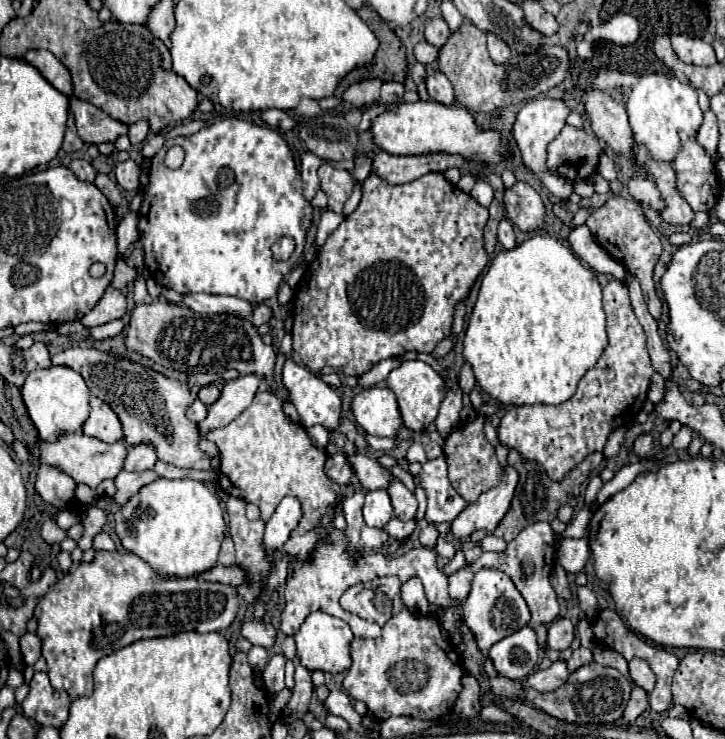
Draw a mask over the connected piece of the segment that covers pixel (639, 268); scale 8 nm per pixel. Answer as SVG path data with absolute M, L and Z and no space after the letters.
M614 195L586 219L586 227L592 231L594 239L598 241L598 245L602 249L606 249L616 261L622 261L624 267L632 275L638 277L644 299L648 303L648 311L658 321L662 317L662 301L656 295L654 281L652 281L652 271L654 271L654 265L656 265L656 261L662 253L662 243L660 243L658 235L652 231L652 227L648 225L640 203L624 199L622 195Z

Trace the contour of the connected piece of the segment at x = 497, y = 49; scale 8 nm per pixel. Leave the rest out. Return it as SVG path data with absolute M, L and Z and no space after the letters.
M486 33L486 35L488 35L488 51L490 51L492 61L504 63L510 57L510 47L498 35L494 35L494 33Z

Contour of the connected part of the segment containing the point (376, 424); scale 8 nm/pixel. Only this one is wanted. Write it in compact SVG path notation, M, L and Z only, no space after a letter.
M368 387L352 399L352 415L366 435L394 437L402 427L394 393L388 387Z

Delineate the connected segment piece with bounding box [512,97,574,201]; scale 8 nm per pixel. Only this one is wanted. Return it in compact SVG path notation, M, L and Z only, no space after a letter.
M540 97L538 101L528 101L516 115L514 127L512 127L512 137L516 141L516 147L522 155L522 161L528 169L532 169L539 177L542 184L550 190L549 192L560 198L560 201L568 201L570 195L574 193L572 183L564 181L561 177L553 176L546 169L546 147L548 143L562 131L562 127L566 125L566 117L568 117L568 107L562 99L548 99L548 97Z

